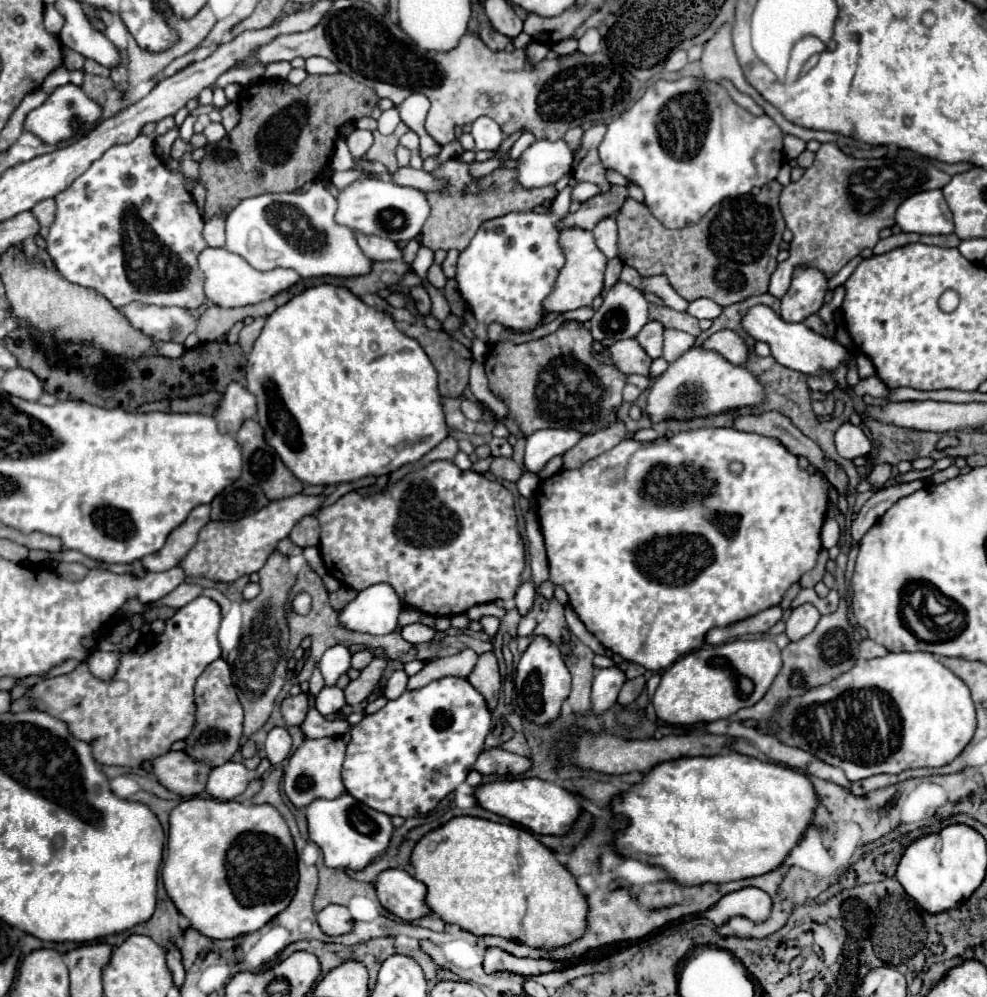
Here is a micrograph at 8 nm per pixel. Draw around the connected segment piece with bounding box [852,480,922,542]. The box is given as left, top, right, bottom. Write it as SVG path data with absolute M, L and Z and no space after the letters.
M922 480L904 482L904 484L898 484L898 486L880 488L878 492L874 492L874 496L858 512L858 518L852 522L852 542L858 542L894 502L916 492L918 488L922 488Z

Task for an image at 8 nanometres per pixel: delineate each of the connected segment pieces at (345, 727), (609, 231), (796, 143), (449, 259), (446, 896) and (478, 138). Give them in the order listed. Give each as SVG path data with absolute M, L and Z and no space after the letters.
M310 696L310 712L300 726L304 738L322 738L329 736L342 736L350 731L349 723L328 722L328 720L314 708L314 698Z
M606 218L602 220L594 230L594 238L598 248L602 250L602 254L612 260L618 258L618 232L616 232L616 220L614 218Z
M784 136L784 154L788 160L798 158L804 150L806 150L806 142L802 142L800 138L794 138L794 136Z
M450 250L448 256L446 256L446 260L442 262L442 270L444 270L444 274L448 278L454 278L454 274L456 274L456 260L458 260L458 252Z
M458 816L444 826L428 832L416 846L410 858L416 880L428 886L426 902L434 914L448 924L458 924L476 936L502 936L526 946L546 946L556 950L582 938L586 932L588 902L580 892L574 876L562 866L556 856L524 828L498 824L474 816Z
M486 116L478 118L472 124L470 134L474 136L476 150L496 150L504 140L504 134L502 134L500 126L492 118L486 118Z

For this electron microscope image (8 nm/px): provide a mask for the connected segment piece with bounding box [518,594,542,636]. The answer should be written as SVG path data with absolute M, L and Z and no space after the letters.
M536 594L536 604L534 604L534 608L520 620L518 636L530 636L530 634L534 632L534 628L536 628L536 614L538 614L538 610L540 610L540 600L542 600L542 596Z

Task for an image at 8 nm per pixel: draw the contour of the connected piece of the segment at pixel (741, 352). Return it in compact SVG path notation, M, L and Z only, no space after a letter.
M720 330L720 332L716 332L714 336L710 336L704 342L704 348L722 354L728 362L738 364L738 366L746 364L748 356L750 356L750 348L742 340L742 336L738 332L734 332L734 330Z

